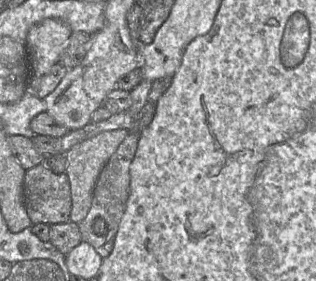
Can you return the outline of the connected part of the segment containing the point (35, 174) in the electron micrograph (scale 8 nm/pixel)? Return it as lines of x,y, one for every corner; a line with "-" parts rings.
43,162
25,171
23,191
32,224
70,221
72,197
66,173
55,173

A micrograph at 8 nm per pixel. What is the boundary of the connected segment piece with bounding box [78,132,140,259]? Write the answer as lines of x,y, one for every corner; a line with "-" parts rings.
129,132
115,153
100,172
94,191
92,204
86,217
78,223
83,242
90,244
104,259
113,250
116,235
124,215
130,195
130,166
135,156
140,133

